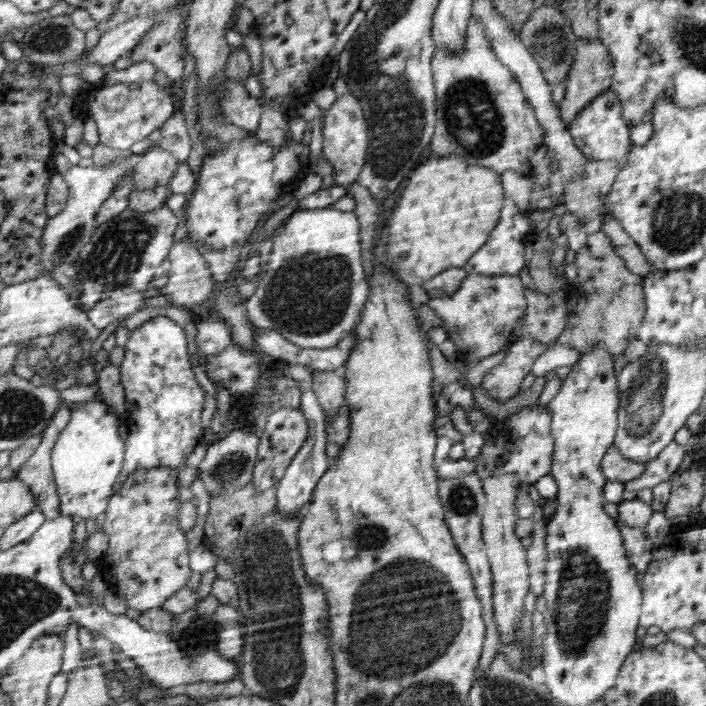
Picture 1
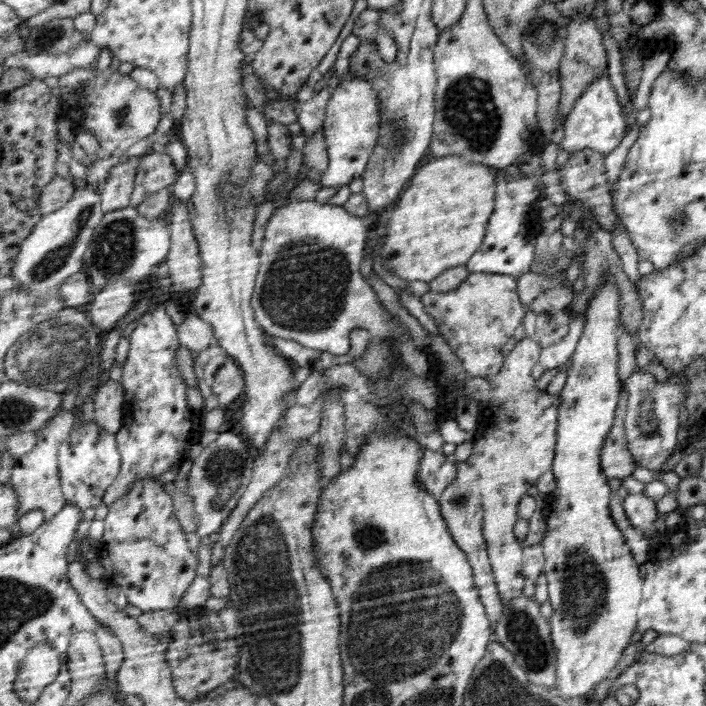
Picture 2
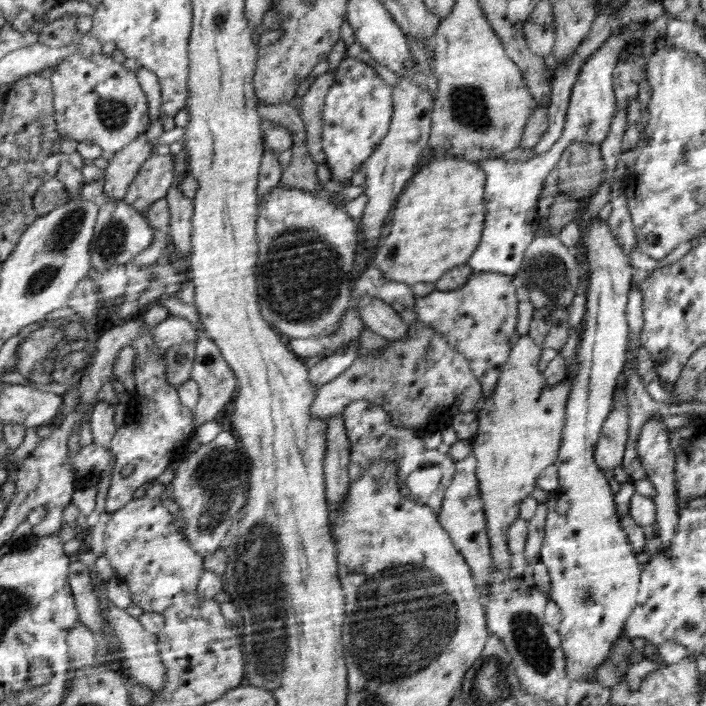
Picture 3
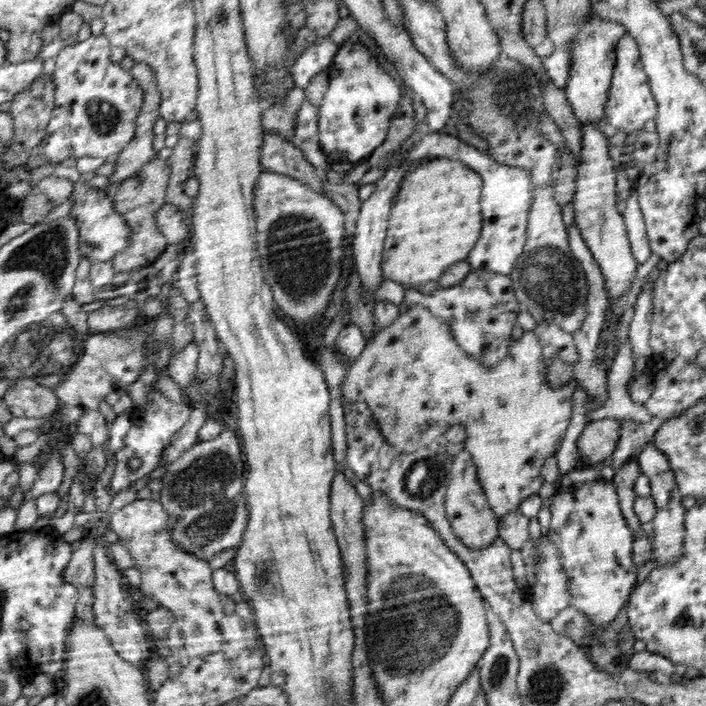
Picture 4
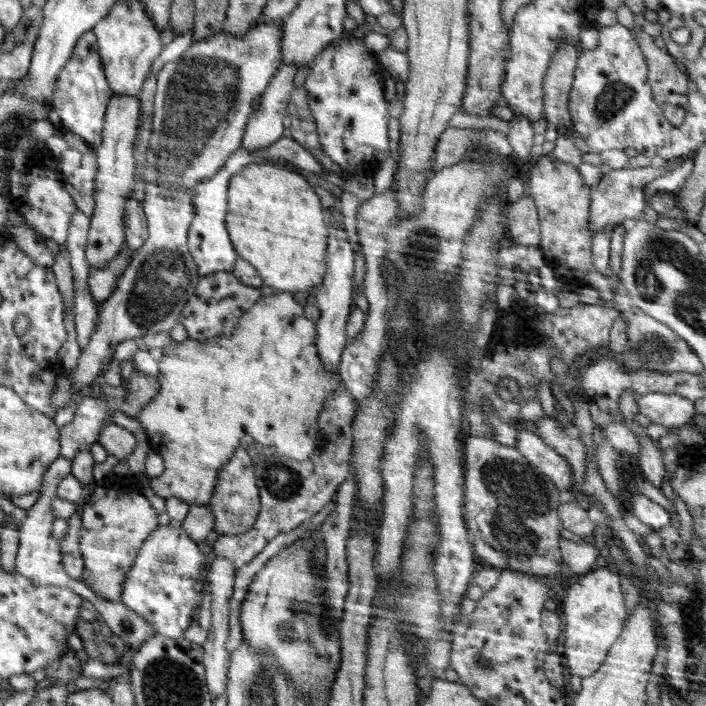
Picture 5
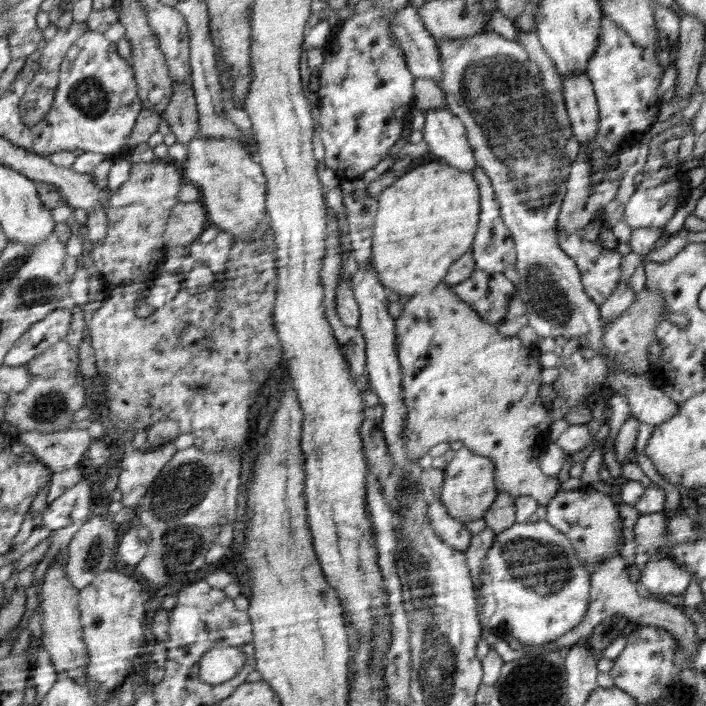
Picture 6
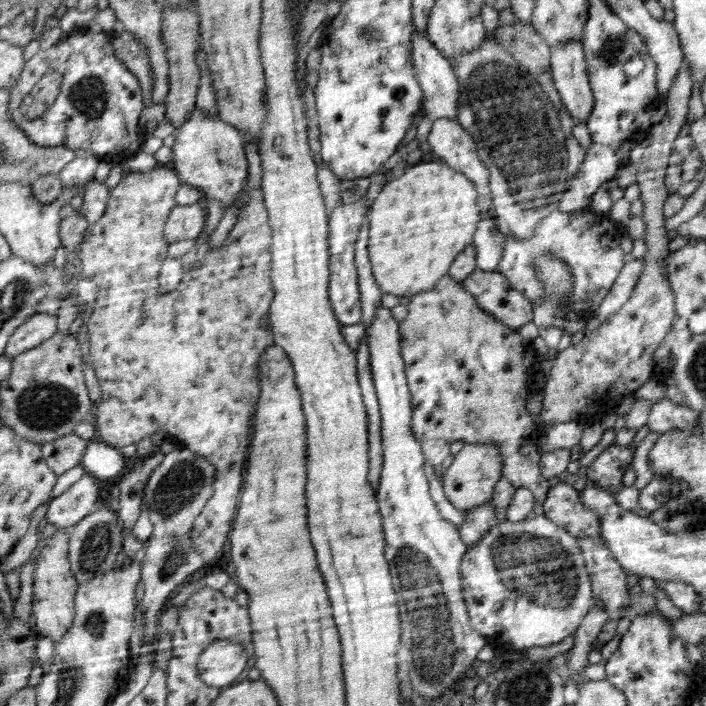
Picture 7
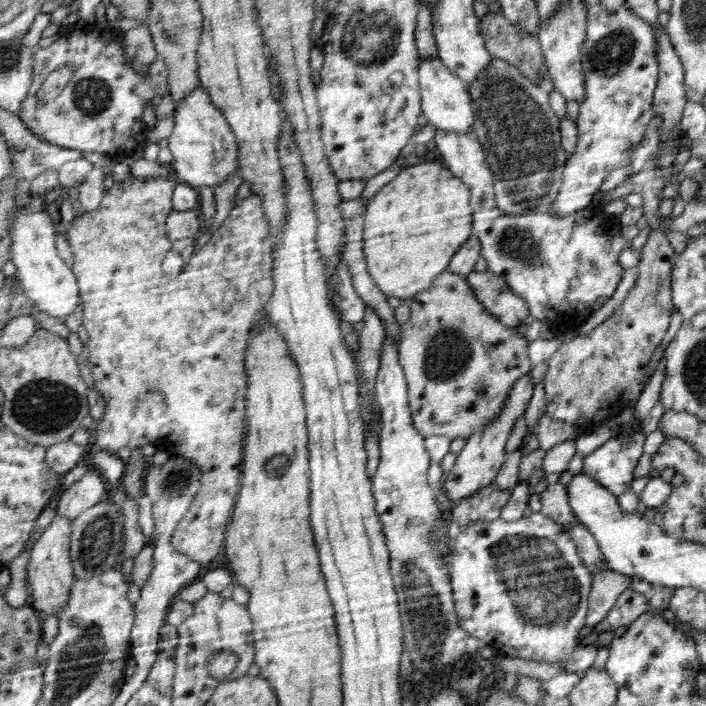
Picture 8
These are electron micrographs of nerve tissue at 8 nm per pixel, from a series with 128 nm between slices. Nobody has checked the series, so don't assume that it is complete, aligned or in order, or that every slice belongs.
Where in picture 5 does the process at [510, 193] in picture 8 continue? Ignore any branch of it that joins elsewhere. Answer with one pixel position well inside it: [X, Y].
[204, 92]

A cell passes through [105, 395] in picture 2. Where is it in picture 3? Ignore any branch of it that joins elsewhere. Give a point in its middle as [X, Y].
[103, 428]

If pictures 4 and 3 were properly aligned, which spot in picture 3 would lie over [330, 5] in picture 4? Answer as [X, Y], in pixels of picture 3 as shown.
[328, 11]

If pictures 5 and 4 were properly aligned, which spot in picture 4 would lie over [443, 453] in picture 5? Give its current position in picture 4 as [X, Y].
[265, 456]

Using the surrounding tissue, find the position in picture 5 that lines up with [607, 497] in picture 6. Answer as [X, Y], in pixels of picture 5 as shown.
[98, 497]

